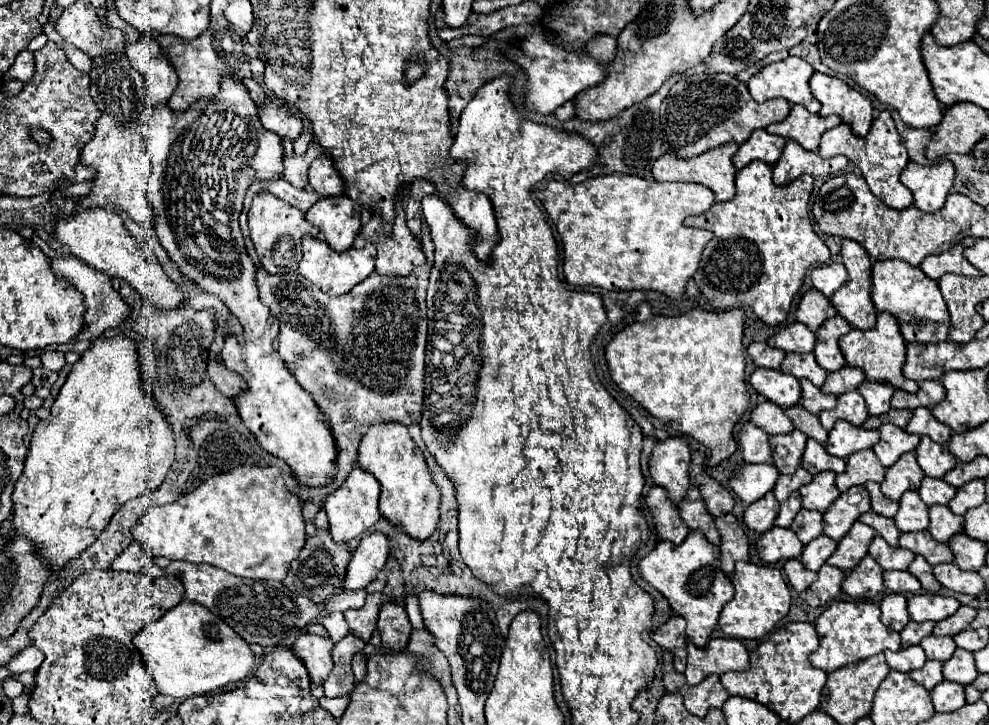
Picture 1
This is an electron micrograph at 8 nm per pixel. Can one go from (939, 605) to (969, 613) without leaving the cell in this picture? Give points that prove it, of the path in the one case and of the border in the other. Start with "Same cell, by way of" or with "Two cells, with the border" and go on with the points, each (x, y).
Two cells, with the border (935, 623), (941, 622), (942, 620), (952, 617), (958, 611), (958, 608), (960, 608), (961, 606)

